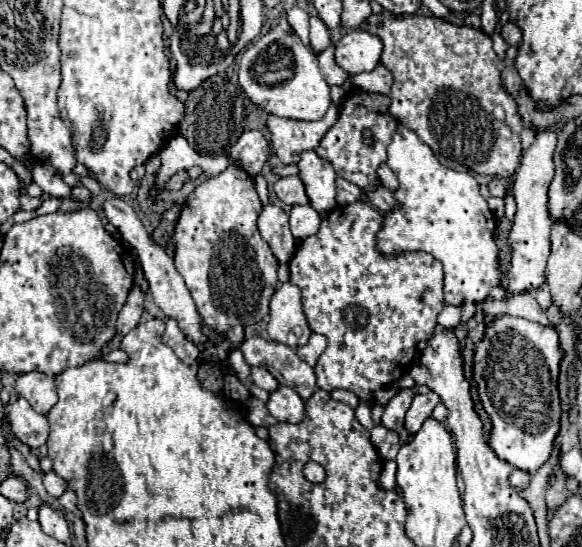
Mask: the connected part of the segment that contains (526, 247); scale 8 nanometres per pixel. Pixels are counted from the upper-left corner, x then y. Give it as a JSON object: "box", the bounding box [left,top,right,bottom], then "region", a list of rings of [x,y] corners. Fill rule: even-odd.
{"box":[504,124,558,294],"region":[[[558,124],[538,130],[534,144],[524,152],[520,168],[516,170],[516,176],[514,176],[514,200],[516,200],[518,212],[514,216],[514,224],[508,238],[514,252],[510,260],[510,270],[506,272],[506,280],[504,280],[504,286],[512,294],[532,292],[546,280],[544,270],[546,270],[546,260],[550,252],[548,238],[550,238],[550,226],[552,226],[552,218],[548,212],[548,186],[554,176],[552,158],[556,148],[556,134],[558,134]]]}

